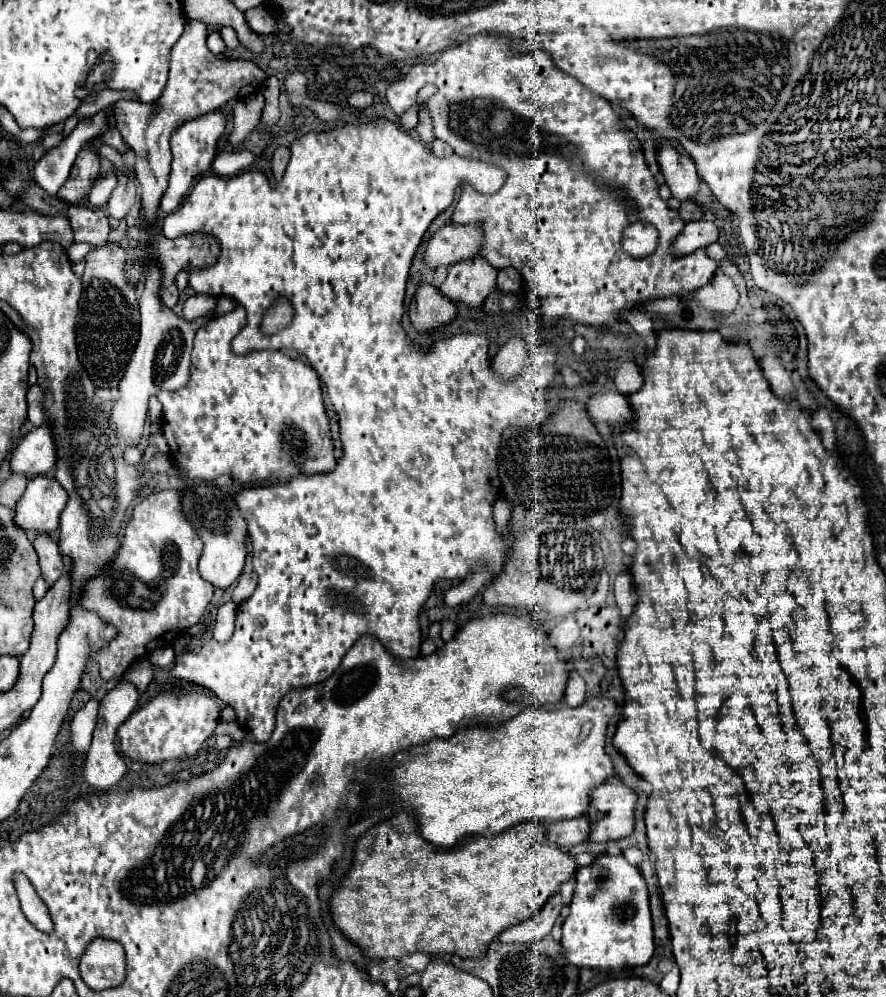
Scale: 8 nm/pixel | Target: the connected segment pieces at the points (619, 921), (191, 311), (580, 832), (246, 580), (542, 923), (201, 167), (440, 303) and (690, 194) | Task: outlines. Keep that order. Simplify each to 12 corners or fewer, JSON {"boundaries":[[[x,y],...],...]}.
{"boundaries":[[[624,856],[576,870],[562,950],[594,970],[642,966],[648,886]],[[194,294],[182,306],[184,320],[210,314],[216,298]],[[590,818],[548,824],[548,840],[560,848],[584,844]],[[254,572],[238,578],[234,604],[244,600],[254,592],[258,576]],[[554,894],[532,918],[506,928],[504,944],[534,944],[550,934],[562,900]],[[220,112],[184,122],[172,136],[172,172],[160,200],[174,212],[210,168],[224,132]],[[434,284],[416,290],[408,312],[418,330],[434,330],[456,316],[456,302]],[[666,142],[658,164],[676,200],[696,200],[700,176],[690,156]]]}

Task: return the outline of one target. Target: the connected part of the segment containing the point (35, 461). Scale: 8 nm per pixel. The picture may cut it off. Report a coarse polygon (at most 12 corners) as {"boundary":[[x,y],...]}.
{"boundary":[[50,422],[16,446],[16,474],[52,474],[56,442]]}

